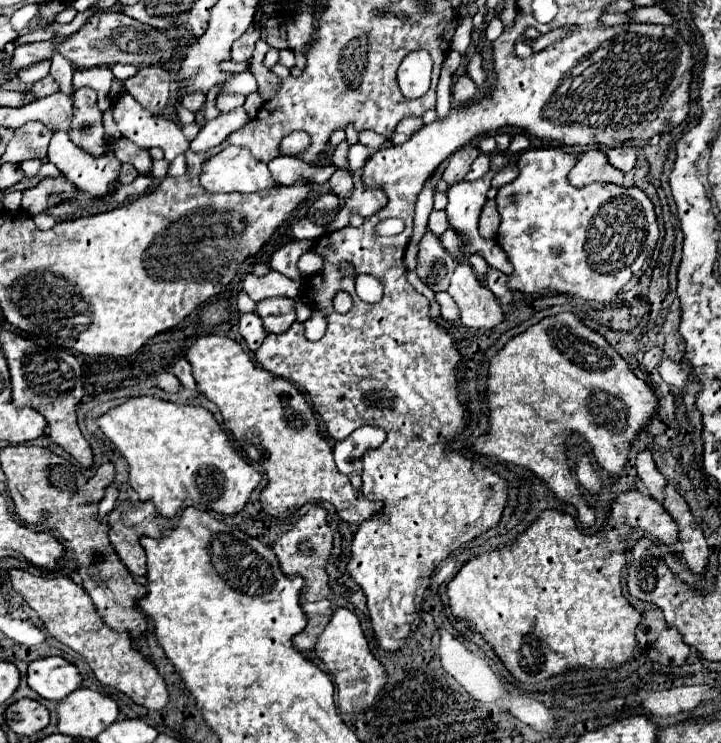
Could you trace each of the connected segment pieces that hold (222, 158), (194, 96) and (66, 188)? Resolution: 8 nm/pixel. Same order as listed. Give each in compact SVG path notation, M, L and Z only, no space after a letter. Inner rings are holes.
M225 147L203 163L201 185L211 193L253 193L275 185L267 163L257 161L247 147Z
M195 91L195 93L191 93L191 95L183 95L183 105L185 105L189 111L197 113L197 111L205 105L205 95L203 95L201 91Z
M55 177L55 179L43 179L33 189L23 191L23 209L31 215L43 213L49 207L55 207L63 203L63 195L71 195L77 187L67 177Z

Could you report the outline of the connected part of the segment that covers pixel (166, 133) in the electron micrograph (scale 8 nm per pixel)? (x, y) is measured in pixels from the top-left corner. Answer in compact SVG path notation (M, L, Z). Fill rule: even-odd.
M123 93L119 95L113 105L111 105L111 111L113 111L113 119L121 131L121 135L125 139L131 139L133 143L137 143L139 147L145 147L145 149L151 149L151 147L161 147L165 151L165 159L171 163L177 155L185 153L189 149L189 141L183 137L183 131L181 131L181 125L173 123L171 119L167 117L155 117L151 115L147 109L143 107L131 96L129 93Z

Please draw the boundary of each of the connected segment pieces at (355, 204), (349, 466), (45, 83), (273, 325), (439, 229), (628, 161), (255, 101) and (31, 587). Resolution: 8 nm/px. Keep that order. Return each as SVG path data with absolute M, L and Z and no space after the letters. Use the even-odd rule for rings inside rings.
M357 169L353 171L353 181L355 181L355 189L353 189L353 195L351 199L345 201L343 209L337 213L335 221L329 225L333 231L341 229L341 227L347 227L347 221L353 213L359 213L363 217L371 217L375 213L379 213L385 205L387 205L387 195L383 189L369 189L363 185L363 169Z
M361 427L355 433L351 433L347 439L337 441L333 455L335 455L335 465L341 473L349 477L349 481L359 489L361 487L361 459L367 451L381 447L387 439L387 433L379 427Z
M49 75L49 77L45 77L43 81L35 83L35 85L29 89L29 93L35 93L35 95L37 95L37 99L47 97L47 95L53 95L53 93L57 93L57 91L59 91L59 85L55 83L55 79L51 79L51 75Z
M285 297L265 299L257 303L257 315L261 317L267 333L281 335L295 323L293 303L295 303L293 299L285 299Z
M431 211L431 217L429 217L429 231L435 233L435 235L441 235L449 229L449 219L445 215L445 211Z
M629 145L609 149L609 151L605 151L605 155L607 155L609 163L611 163L613 167L617 167L619 171L623 171L623 173L631 171L631 169L635 167L635 163L637 163L635 149L633 149L633 147L629 147Z
M253 91L251 95L247 95L247 101L245 101L245 109L247 109L247 113L251 115L251 117L255 117L257 115L257 111L261 109L261 105L263 105L263 97L259 95L259 91Z
M11 569L9 575L13 589L21 593L21 597L33 611L37 611L51 637L83 655L91 671L103 685L119 689L129 699L133 699L133 703L145 709L161 711L169 703L169 693L163 677L139 651L131 647L129 633L117 633L107 627L83 587L73 583L69 577L35 577L23 569Z

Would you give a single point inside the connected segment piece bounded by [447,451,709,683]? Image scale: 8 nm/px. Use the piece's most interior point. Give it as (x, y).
(549, 603)

